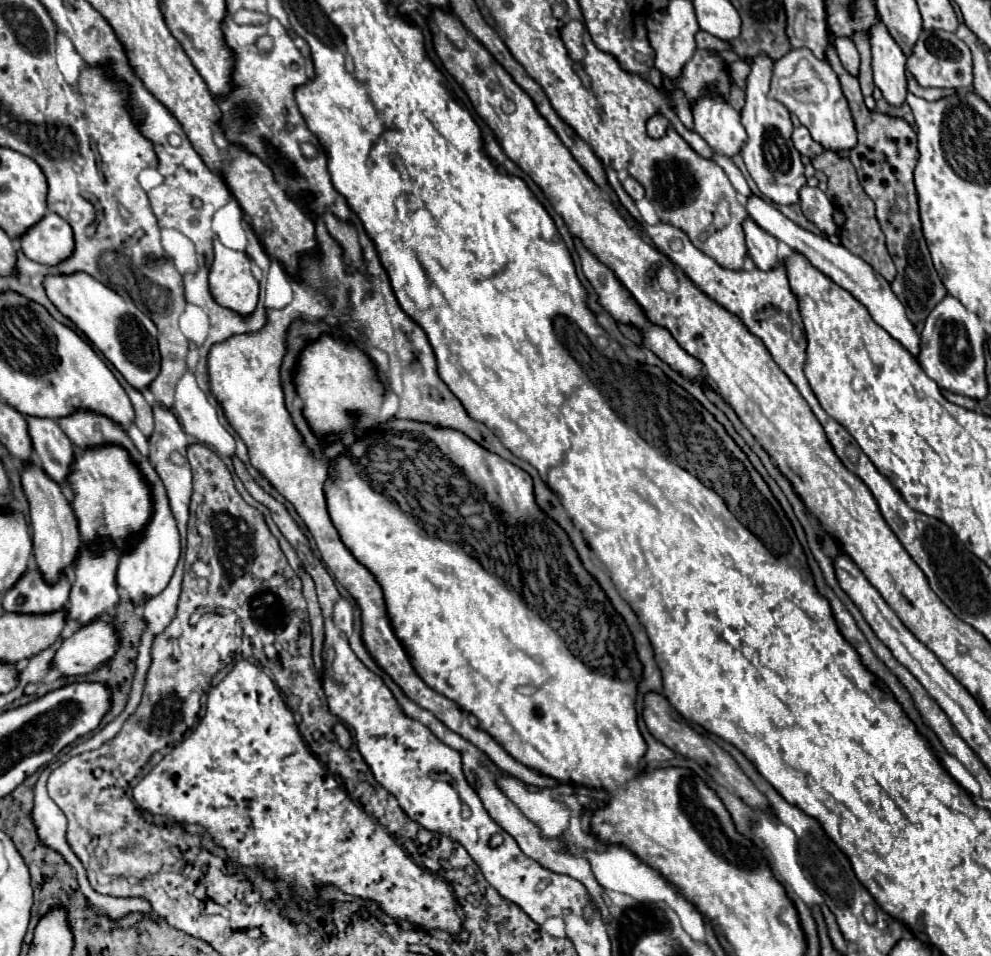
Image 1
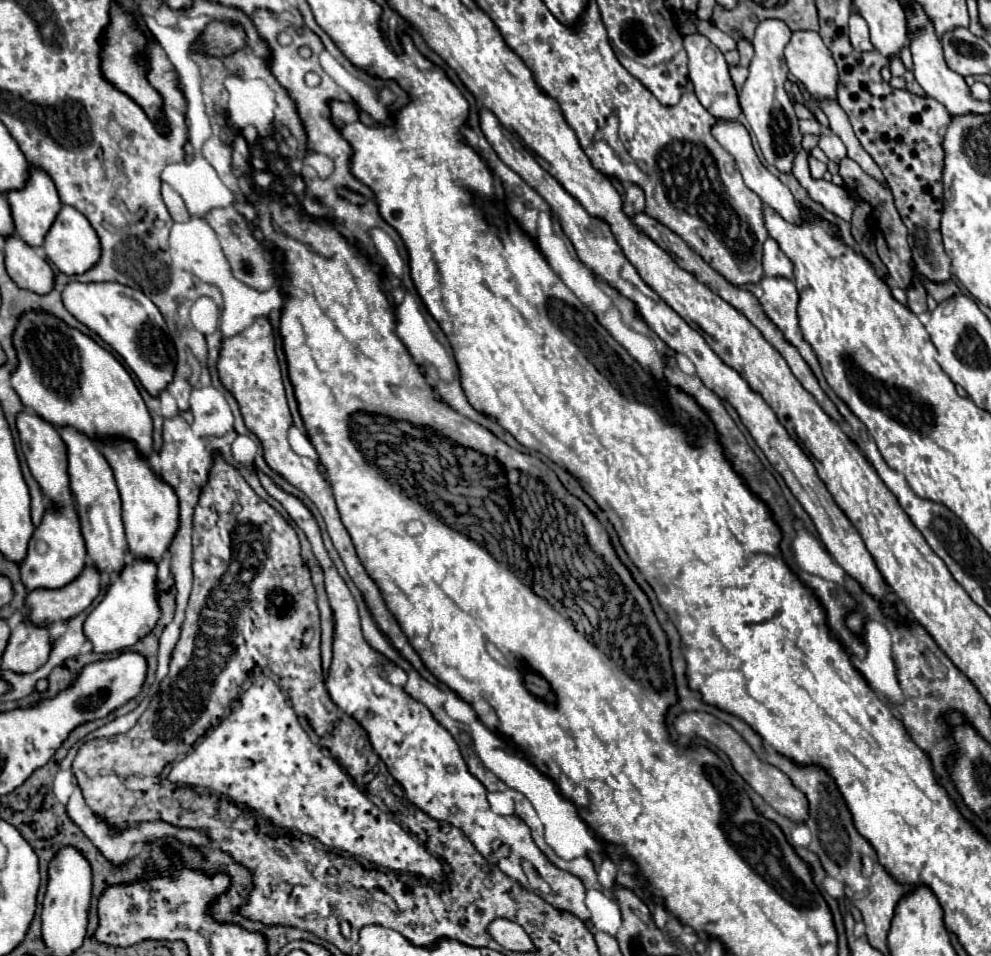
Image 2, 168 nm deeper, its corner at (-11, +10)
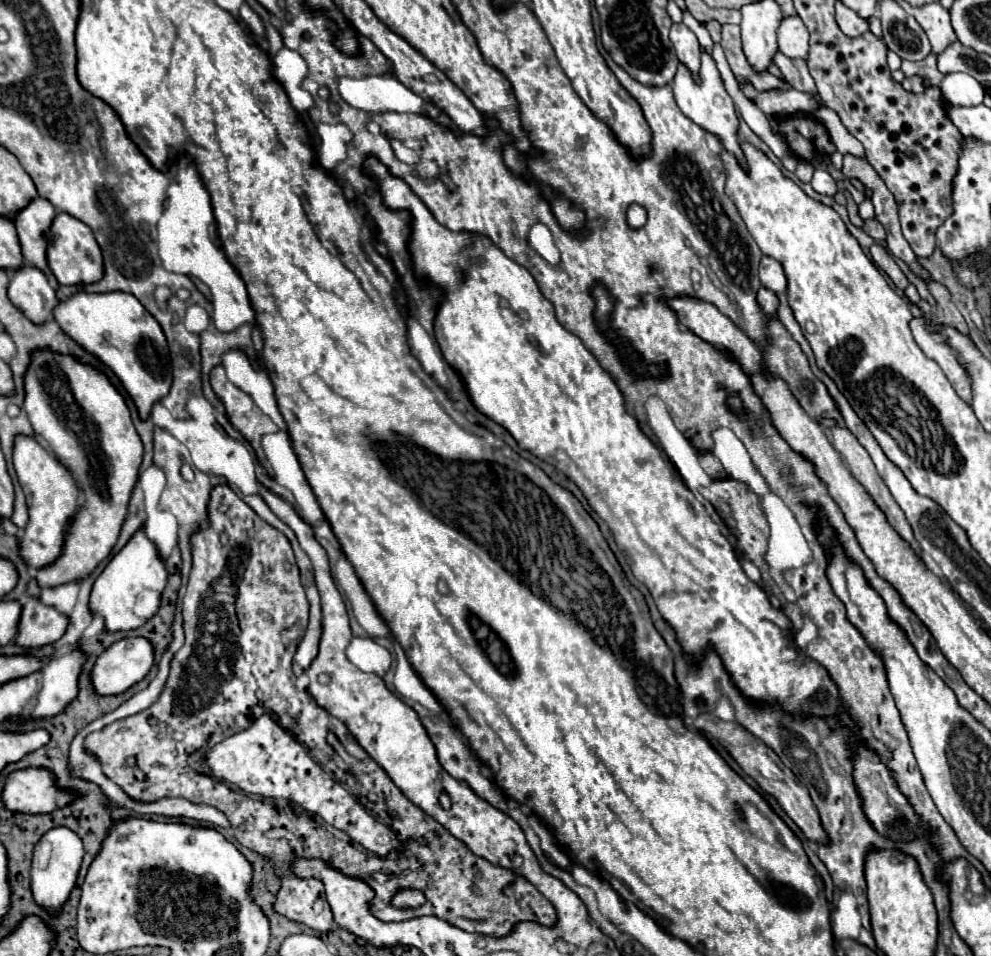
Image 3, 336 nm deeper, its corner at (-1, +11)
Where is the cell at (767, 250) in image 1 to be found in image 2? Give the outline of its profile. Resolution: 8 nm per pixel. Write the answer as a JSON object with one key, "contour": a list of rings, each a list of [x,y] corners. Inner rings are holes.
{"contour":[[[768,238],[764,244],[764,276],[792,278],[792,262],[786,258],[786,254],[778,248],[778,244],[772,238]]]}

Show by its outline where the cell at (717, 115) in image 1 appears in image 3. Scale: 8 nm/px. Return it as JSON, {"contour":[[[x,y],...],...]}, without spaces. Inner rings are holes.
{"contour":[[[678,23],[678,25],[672,25],[672,29],[670,29],[670,41],[676,49],[678,61],[682,65],[686,65],[688,71],[692,73],[694,81],[700,83],[700,57],[702,57],[702,51],[700,51],[700,43],[698,43],[696,35],[684,23]]]}

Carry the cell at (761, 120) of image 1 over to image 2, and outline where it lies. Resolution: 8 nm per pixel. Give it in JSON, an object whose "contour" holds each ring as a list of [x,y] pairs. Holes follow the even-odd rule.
{"contour":[[[766,18],[766,22],[758,24],[758,30],[752,38],[754,58],[750,62],[750,76],[740,92],[742,112],[746,114],[746,120],[750,122],[758,138],[764,158],[784,174],[792,172],[792,160],[802,148],[802,132],[798,130],[798,118],[784,90],[784,82],[788,76],[784,46],[788,44],[790,36],[790,28],[778,18]]]}

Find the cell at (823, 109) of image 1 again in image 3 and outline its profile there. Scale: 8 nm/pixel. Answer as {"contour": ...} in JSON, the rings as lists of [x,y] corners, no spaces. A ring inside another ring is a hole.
{"contour":[[[786,17],[778,29],[778,47],[788,59],[808,59],[808,29],[800,17]]]}

